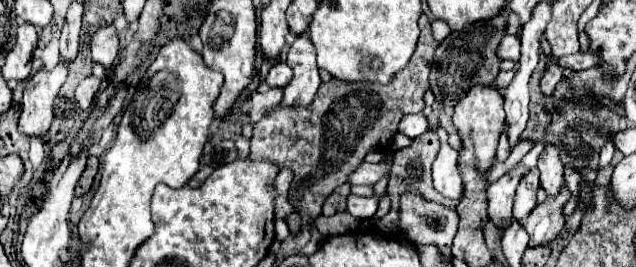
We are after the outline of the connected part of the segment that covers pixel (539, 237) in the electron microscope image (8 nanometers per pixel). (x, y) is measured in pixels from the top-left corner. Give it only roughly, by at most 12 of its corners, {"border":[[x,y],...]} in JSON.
{"border":[[564,184],[524,220],[530,248],[550,244],[566,224]]}

